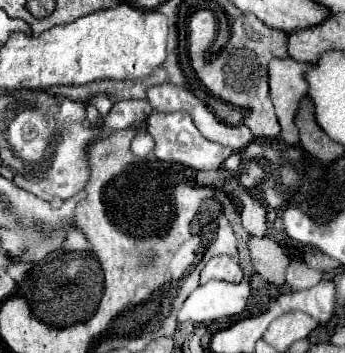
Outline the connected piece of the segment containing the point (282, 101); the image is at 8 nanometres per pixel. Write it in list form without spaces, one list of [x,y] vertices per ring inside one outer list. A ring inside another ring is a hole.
[[[289,57],[269,61],[269,95],[275,107],[277,121],[281,125],[281,137],[289,145],[299,143],[299,131],[293,119],[299,107],[299,99],[307,95],[307,69],[307,63],[297,63]]]

